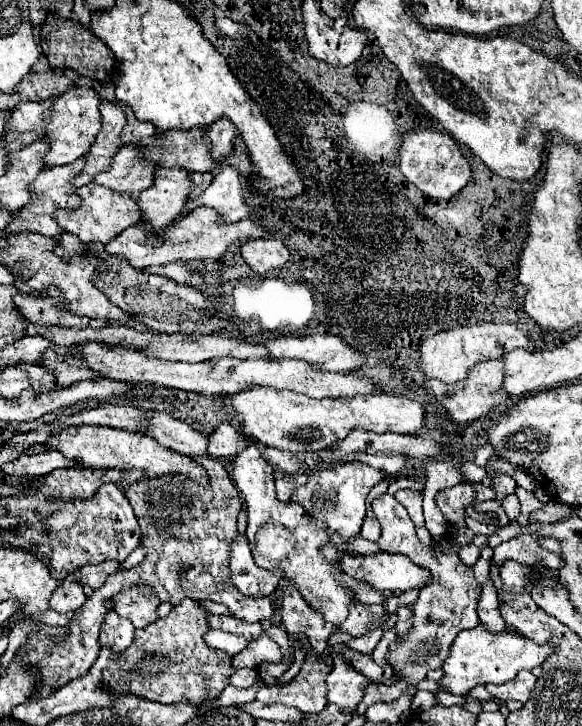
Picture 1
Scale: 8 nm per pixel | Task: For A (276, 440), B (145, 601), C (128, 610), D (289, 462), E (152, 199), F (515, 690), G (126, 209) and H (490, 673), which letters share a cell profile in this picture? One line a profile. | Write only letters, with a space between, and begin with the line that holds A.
A
B C
D
E
F
G
H

